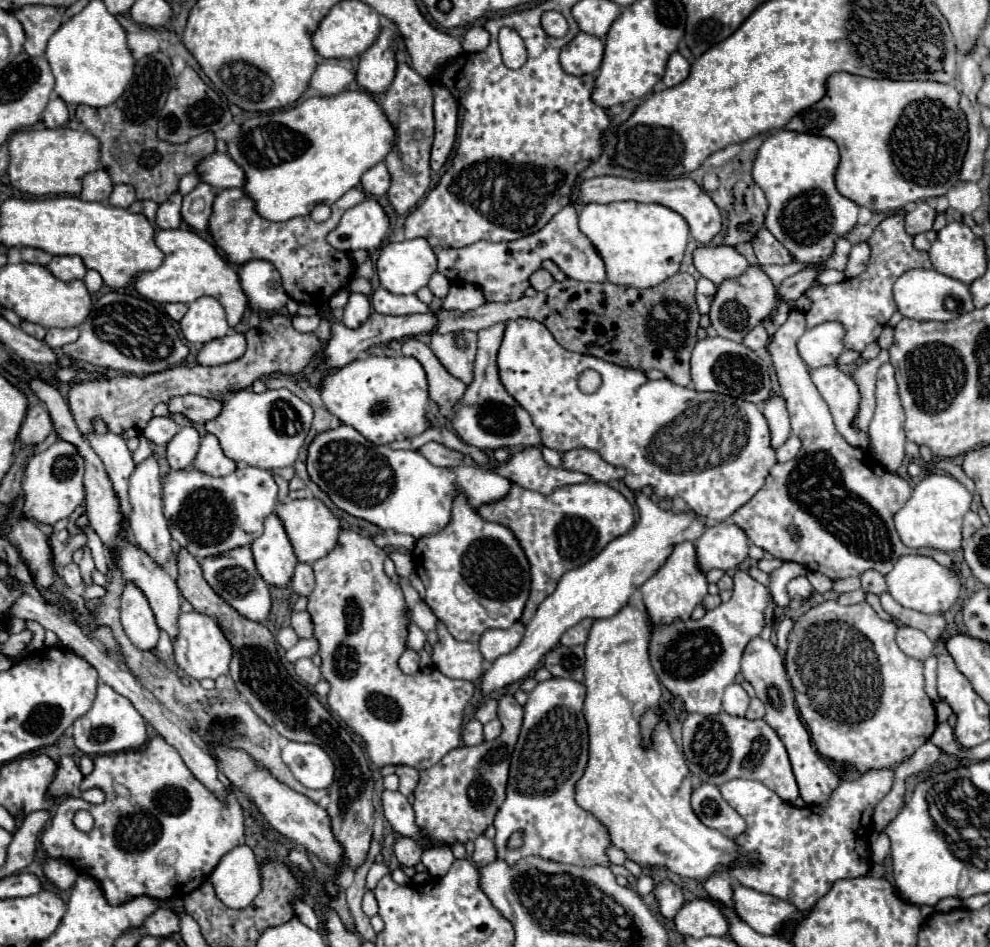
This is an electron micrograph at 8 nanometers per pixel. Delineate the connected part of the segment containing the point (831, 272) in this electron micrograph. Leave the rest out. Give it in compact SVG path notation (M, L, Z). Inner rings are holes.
M834 269L824 270L817 277L817 282L822 285L836 284L843 280L845 280L844 273Z

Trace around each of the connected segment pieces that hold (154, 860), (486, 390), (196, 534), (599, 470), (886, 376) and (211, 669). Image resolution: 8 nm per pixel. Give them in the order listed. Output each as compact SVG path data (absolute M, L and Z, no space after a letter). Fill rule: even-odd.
M154 736L144 748L126 750L116 754L94 756L94 770L84 776L80 790L100 788L106 796L102 804L90 804L80 798L66 798L60 802L50 826L42 834L42 850L50 858L60 858L72 864L78 872L94 878L110 904L124 904L136 896L148 896L154 900L184 898L208 880L216 864L232 848L244 844L244 810L230 790L226 800L218 800L182 762L178 750L162 736ZM86 810L94 818L90 832L80 832L74 826L74 814Z
M494 324L490 328L484 328L478 332L478 354L474 362L474 382L466 388L464 398L456 404L456 416L452 418L452 426L456 434L470 446L476 446L480 450L496 450L506 446L538 446L540 444L540 432L532 424L530 414L504 390L498 366L496 366L496 354L500 348L504 336L504 324Z
M240 466L228 476L221 477L206 476L190 468L170 472L168 478L164 478L162 496L164 516L168 520L172 538L192 556L206 558L224 554L238 546L250 545L252 540L260 536L264 530L266 512L272 514L275 511L278 486L272 478L272 472L260 468ZM252 484L256 486L252 488Z
M570 450L570 452L564 452L562 468L582 472L582 474L590 476L592 480L604 482L604 484L610 482L610 480L622 480L624 474L626 474L622 468L604 462L600 458L600 454L594 452L594 450Z
M882 364L882 368L878 368L878 380L876 380L876 412L874 412L874 418L870 422L868 434L870 434L874 458L886 470L898 470L902 466L904 456L906 456L904 454L906 436L904 436L904 410L900 406L898 388L896 388L896 380L894 380L894 368L890 364Z
M190 612L190 614L180 614L178 624L180 624L180 632L178 632L178 638L174 640L174 658L176 658L176 664L188 676L196 680L202 680L202 678L216 680L218 676L230 672L232 648L222 628L218 628L216 620L210 620L210 616L200 612Z

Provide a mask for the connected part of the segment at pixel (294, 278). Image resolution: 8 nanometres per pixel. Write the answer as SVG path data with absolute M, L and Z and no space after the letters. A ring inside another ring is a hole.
M226 188L220 190L212 204L212 214L208 220L208 232L212 234L214 242L226 252L228 260L234 264L244 264L254 258L268 260L276 266L282 276L284 290L290 298L300 304L322 306L330 300L334 292L338 292L346 282L350 282L354 264L346 252L334 250L326 242L326 234L336 228L342 214L362 202L366 194L358 188L348 190L340 200L332 204L332 216L326 222L314 222L310 216L296 216L286 222L270 222L264 220L254 212L252 200L246 196L242 188ZM230 202L232 202L232 216L230 216Z

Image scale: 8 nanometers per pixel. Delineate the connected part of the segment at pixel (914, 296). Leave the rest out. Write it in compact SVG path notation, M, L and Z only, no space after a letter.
M918 268L918 270L904 272L894 284L894 300L896 300L900 314L906 318L914 318L914 320L948 322L948 320L954 320L954 318L974 310L970 288L960 280L948 278L940 272L936 272L934 268L930 268L930 270Z

